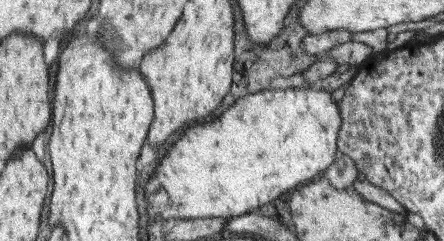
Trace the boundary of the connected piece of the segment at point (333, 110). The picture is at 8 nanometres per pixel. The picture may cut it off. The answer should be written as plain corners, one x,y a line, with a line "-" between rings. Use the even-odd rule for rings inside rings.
319,84
306,88
289,88
289,89
274,89
262,90
252,95
246,95
238,98
232,106
224,111
218,118
213,121
198,123
184,131
180,140
172,146
166,156
158,163
158,168
154,167
150,180
146,184
145,196
146,203
148,203
148,213
152,219
170,219
170,224
178,220
186,219
206,219
216,217
230,217
234,218
253,212
256,207
266,206
267,203
278,199
279,195
286,193
291,189
304,187
304,184
312,183
314,179
320,179
323,173
334,163
335,160
335,142
340,131
340,118
341,109
332,98
332,94
324,91

